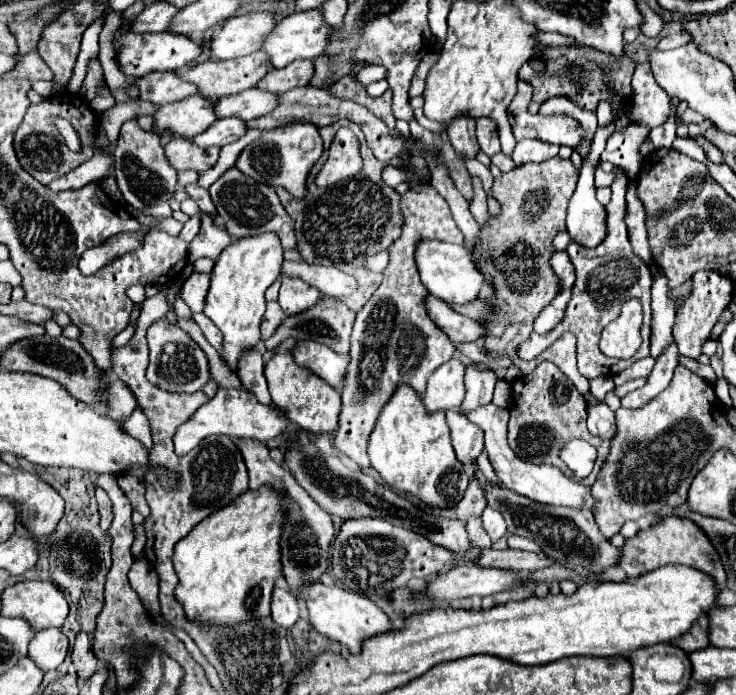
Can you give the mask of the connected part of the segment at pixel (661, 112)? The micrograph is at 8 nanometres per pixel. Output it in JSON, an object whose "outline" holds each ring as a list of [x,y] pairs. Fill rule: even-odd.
{"outline":[[[640,63],[634,71],[628,115],[632,121],[646,123],[648,127],[662,125],[670,115],[670,97],[656,85],[648,63]]]}

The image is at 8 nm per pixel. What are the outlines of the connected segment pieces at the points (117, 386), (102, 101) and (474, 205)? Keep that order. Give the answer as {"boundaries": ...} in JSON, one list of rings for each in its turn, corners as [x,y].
{"boundaries":[[[[110,379],[110,389],[108,389],[108,417],[116,417],[116,421],[122,421],[128,417],[136,407],[136,397],[130,391],[130,387],[118,379]]],[[[104,83],[104,85],[100,87],[100,93],[90,101],[90,107],[92,107],[92,109],[110,109],[114,103],[116,103],[116,101],[114,101],[108,85]]],[[[472,176],[472,184],[474,197],[472,197],[472,201],[470,201],[470,213],[474,215],[476,223],[482,227],[482,225],[486,225],[486,223],[488,223],[488,207],[486,207],[486,197],[484,197],[482,183],[478,177]]]]}

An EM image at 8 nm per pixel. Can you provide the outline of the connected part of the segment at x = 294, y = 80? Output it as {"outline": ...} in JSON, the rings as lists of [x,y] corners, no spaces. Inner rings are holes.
{"outline":[[[294,61],[284,69],[272,69],[264,81],[260,81],[260,89],[268,89],[270,93],[286,93],[288,89],[310,85],[314,77],[314,63],[312,61]]]}

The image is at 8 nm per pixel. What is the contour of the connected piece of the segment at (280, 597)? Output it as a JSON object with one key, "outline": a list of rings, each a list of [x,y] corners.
{"outline":[[[274,589],[272,595],[272,619],[280,627],[292,627],[298,621],[298,599],[286,589]]]}

